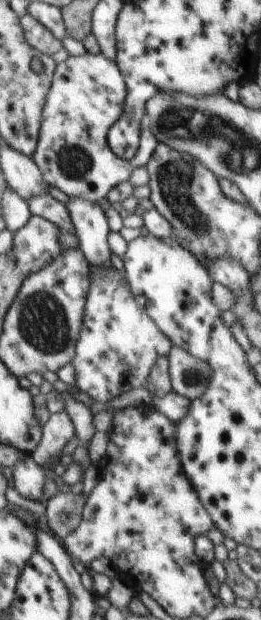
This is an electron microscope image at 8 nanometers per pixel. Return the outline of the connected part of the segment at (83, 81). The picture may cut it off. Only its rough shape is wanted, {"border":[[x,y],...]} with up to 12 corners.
{"border":[[103,53],[57,63],[32,156],[47,184],[97,203],[158,144],[119,158],[124,75]]}

